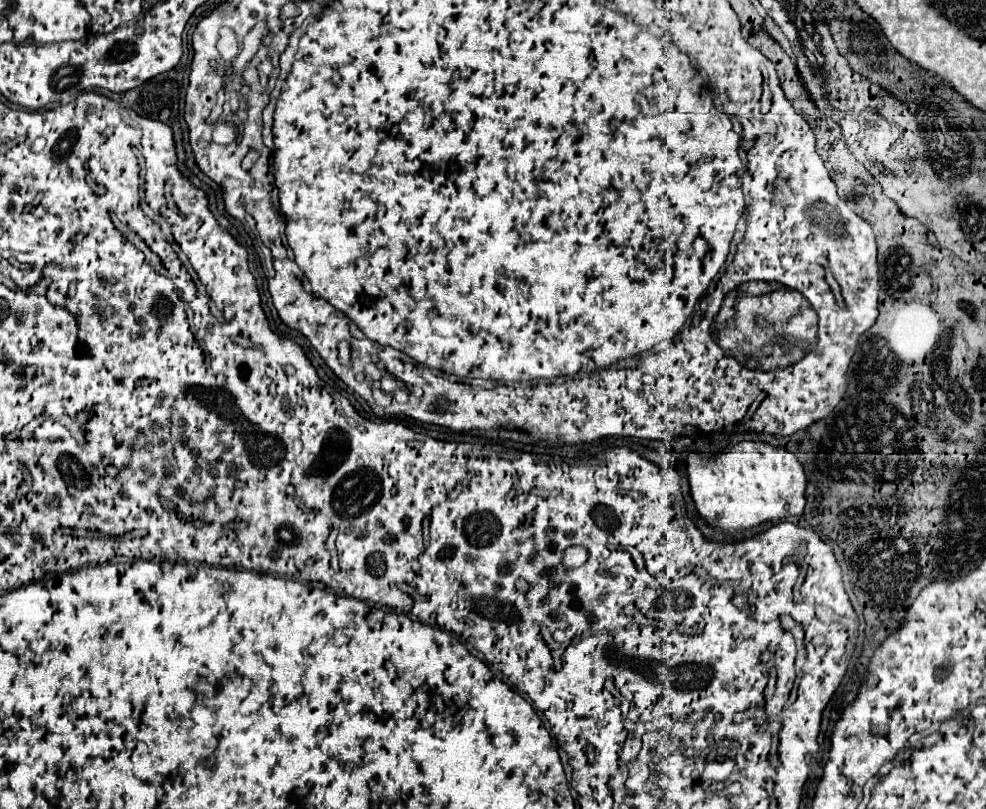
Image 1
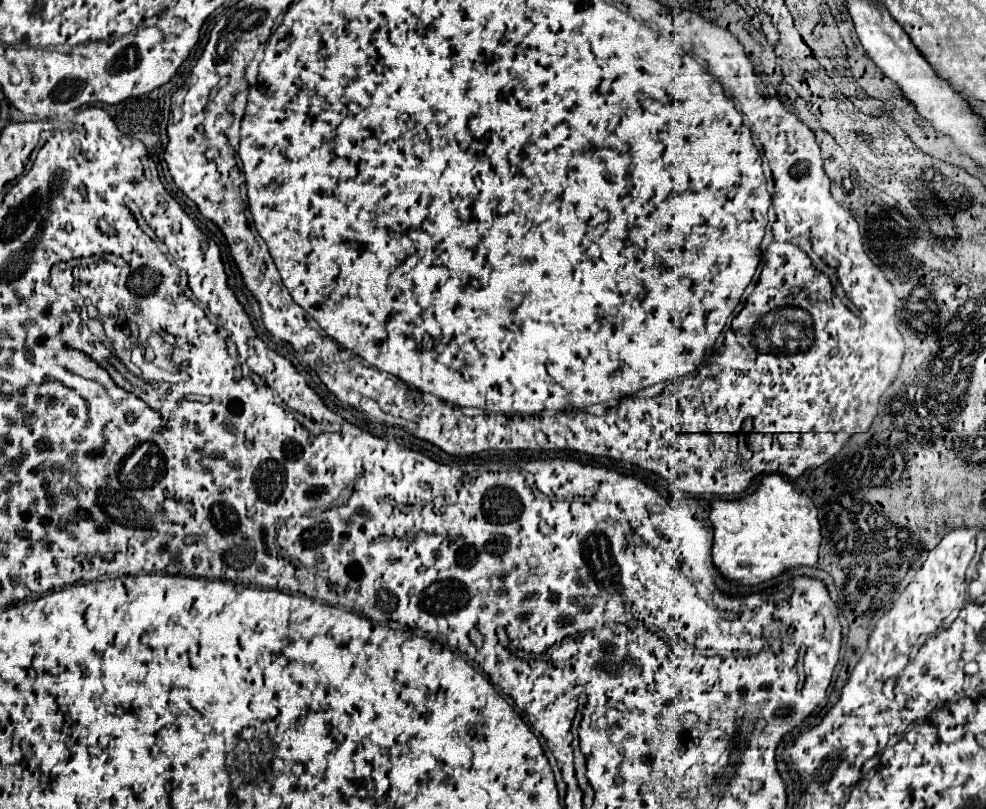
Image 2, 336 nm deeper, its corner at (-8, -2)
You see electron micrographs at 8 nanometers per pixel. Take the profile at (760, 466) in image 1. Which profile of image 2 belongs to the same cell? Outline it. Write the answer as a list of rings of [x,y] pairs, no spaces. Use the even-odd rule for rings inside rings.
[[[781,474],[765,476],[757,492],[741,500],[713,500],[709,518],[715,528],[713,566],[735,586],[757,586],[791,568],[817,564],[821,544],[817,508]]]

